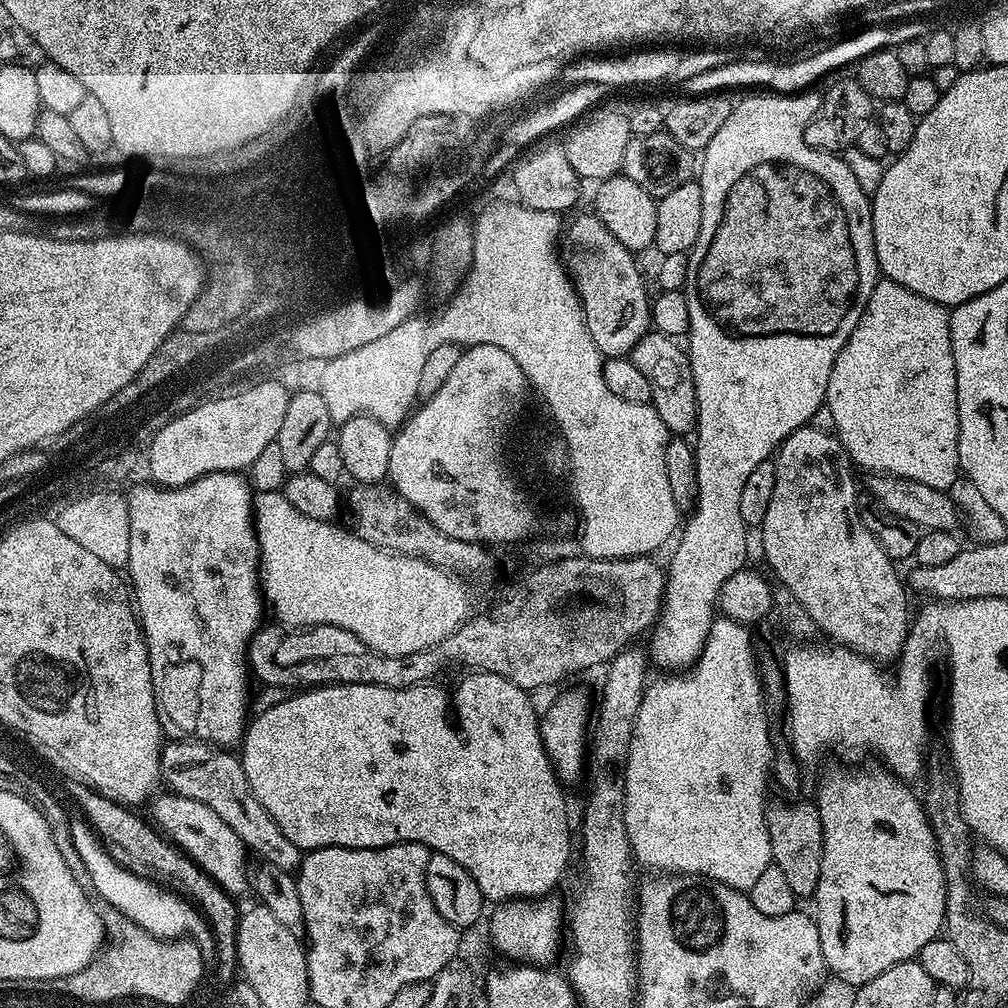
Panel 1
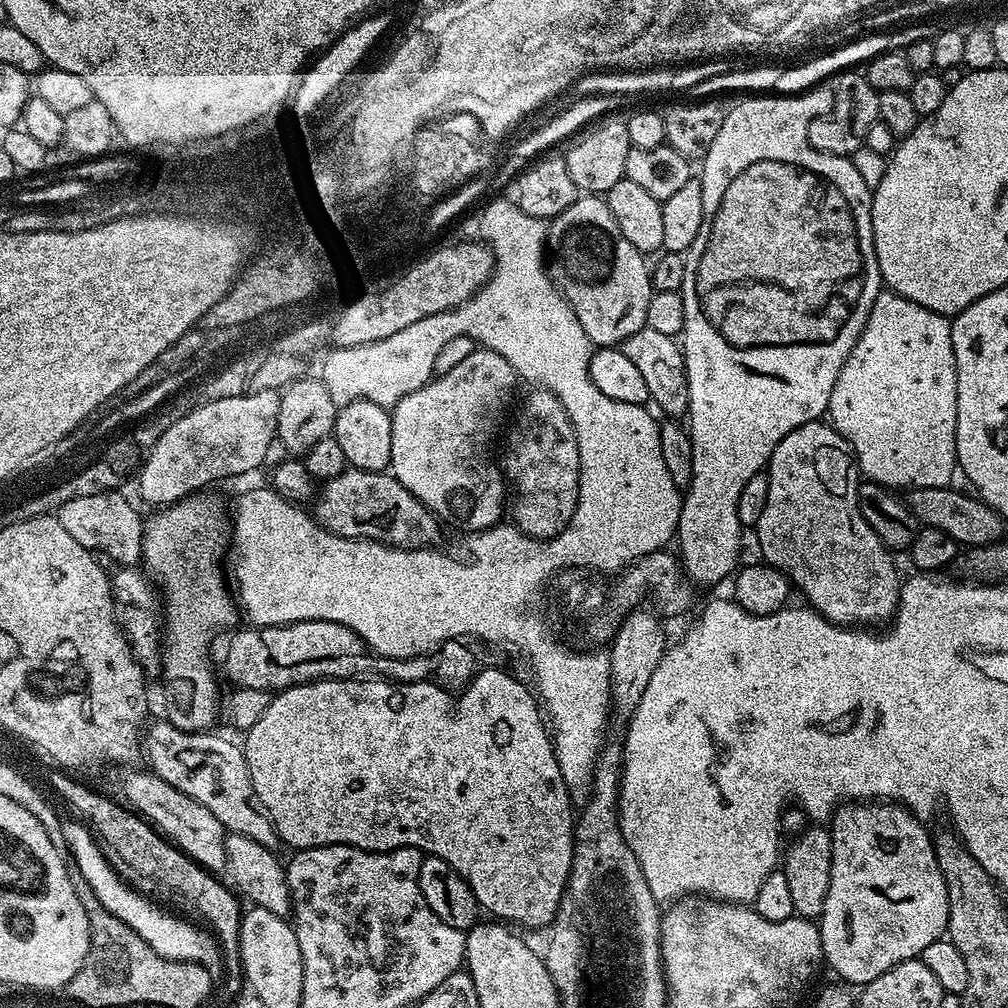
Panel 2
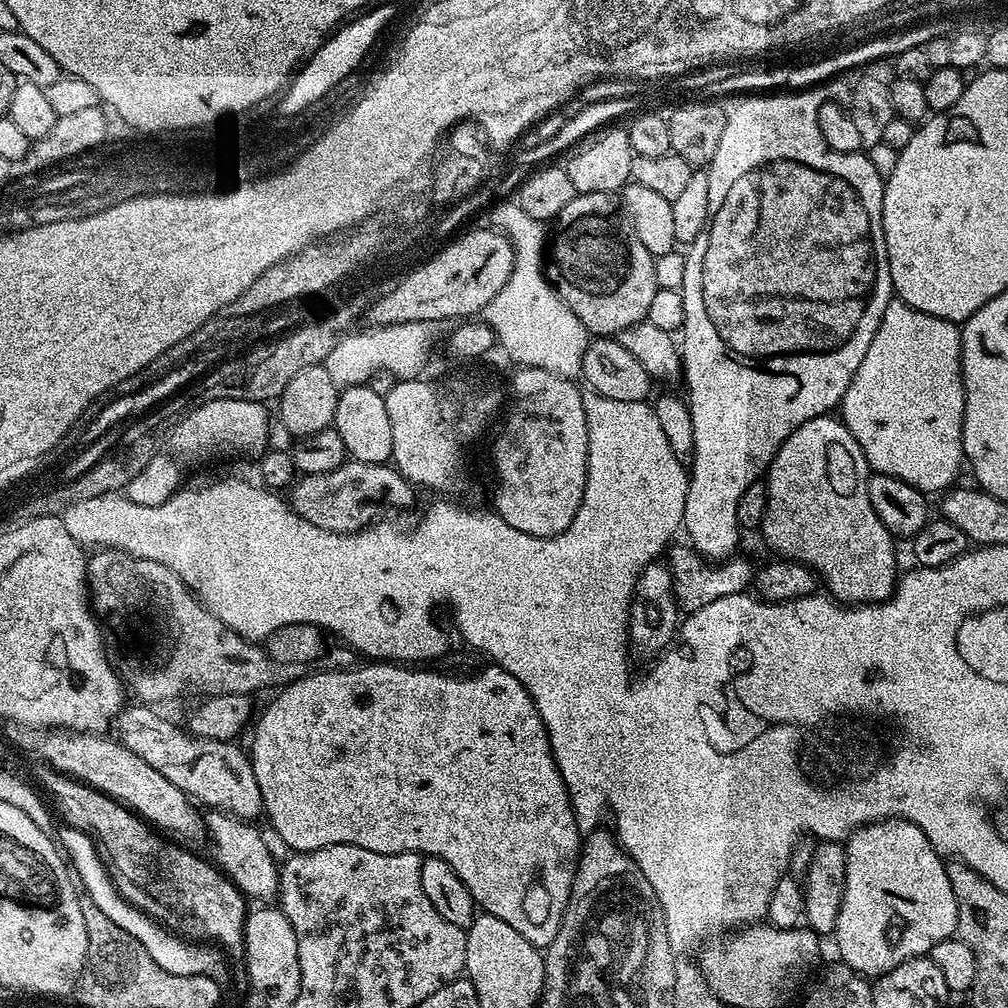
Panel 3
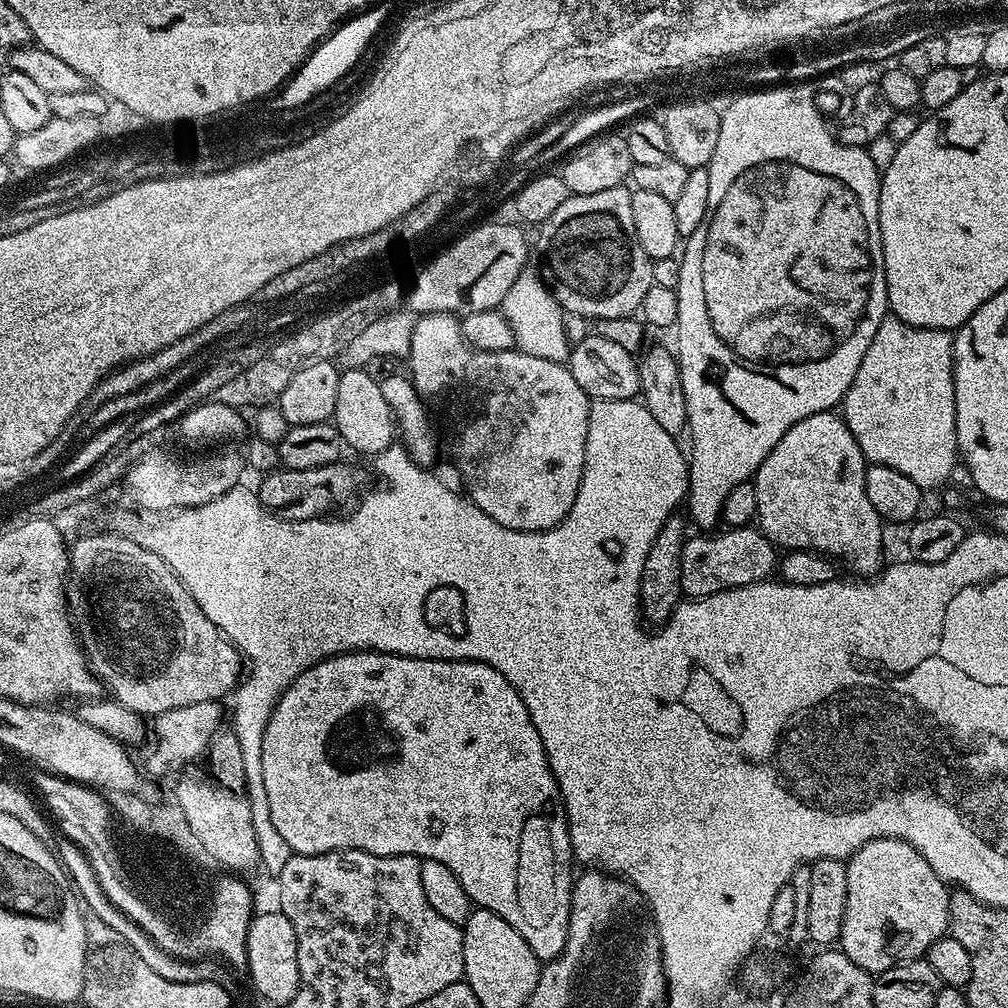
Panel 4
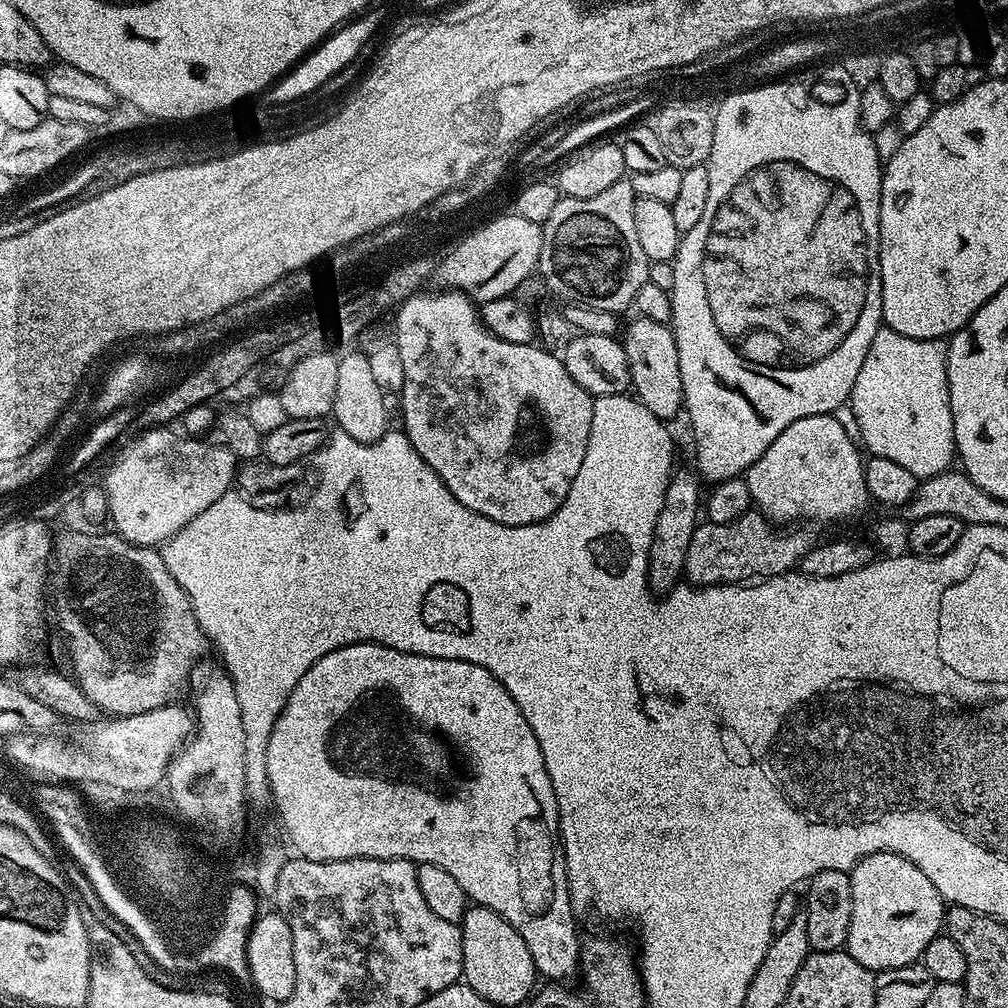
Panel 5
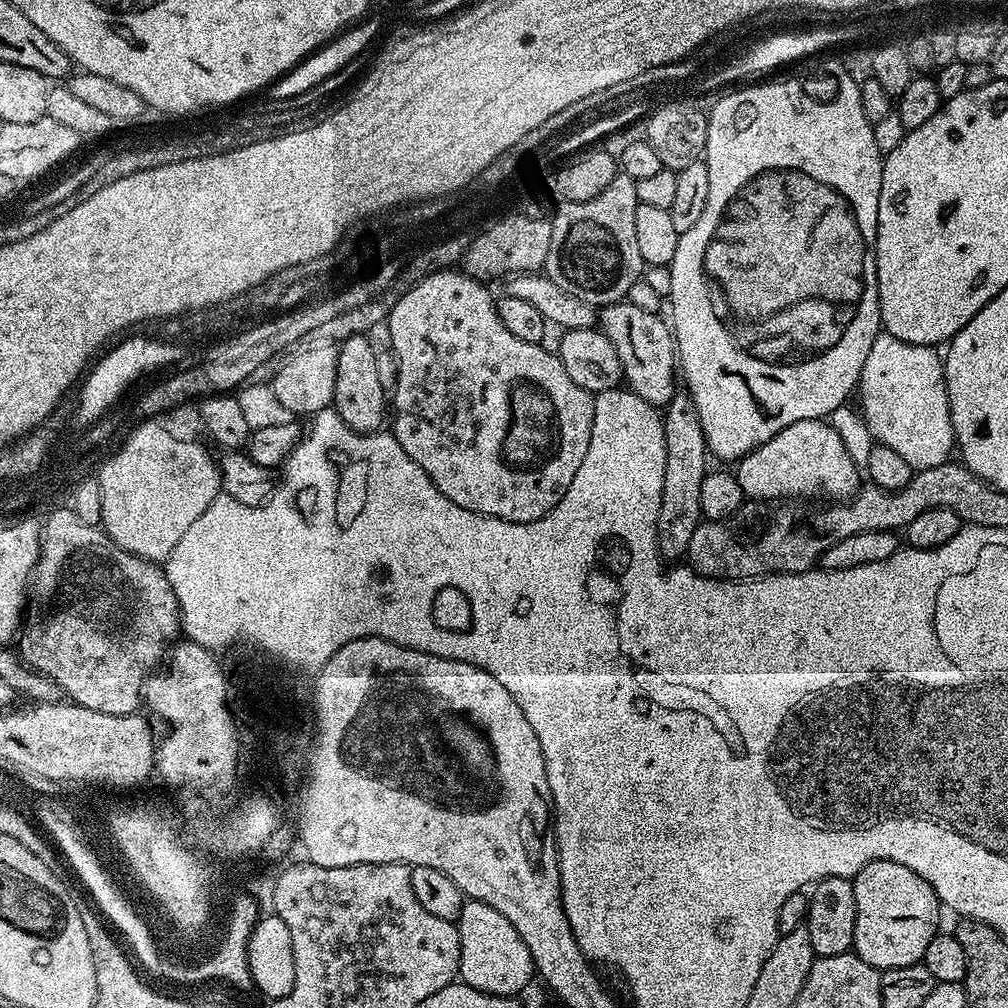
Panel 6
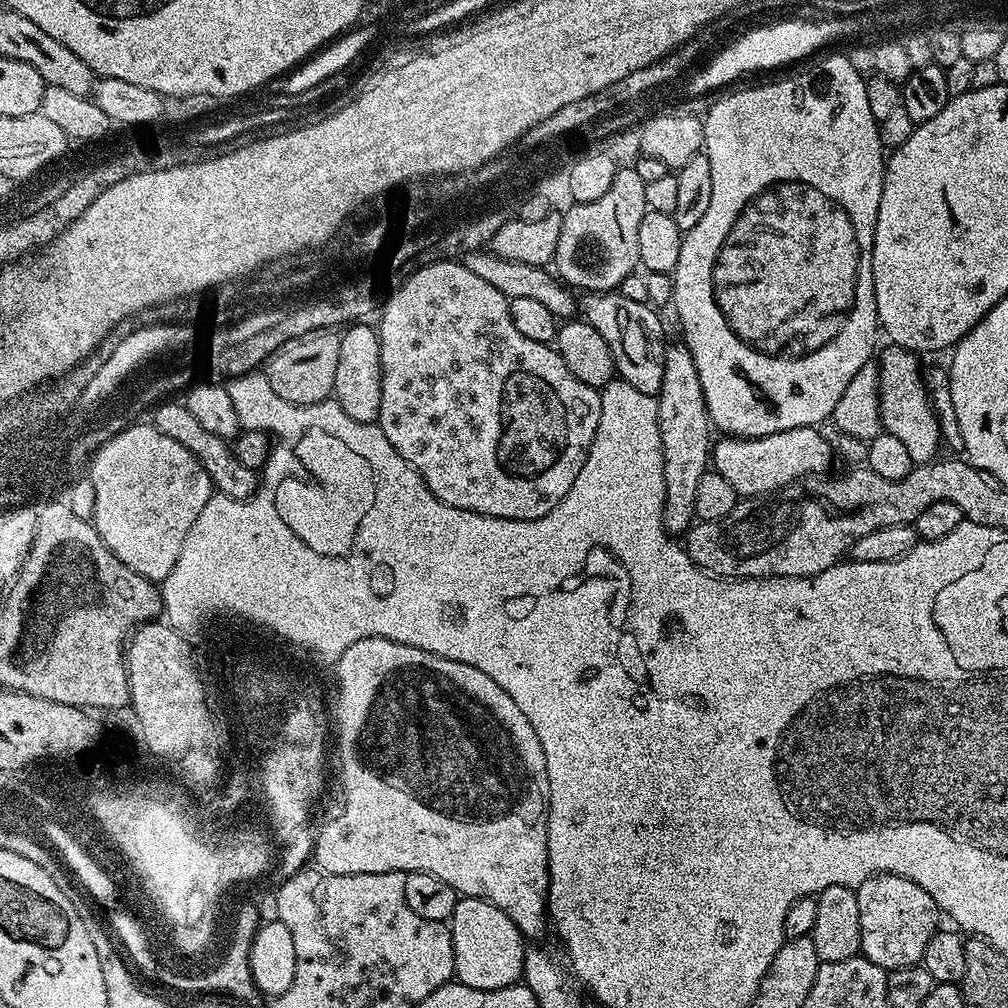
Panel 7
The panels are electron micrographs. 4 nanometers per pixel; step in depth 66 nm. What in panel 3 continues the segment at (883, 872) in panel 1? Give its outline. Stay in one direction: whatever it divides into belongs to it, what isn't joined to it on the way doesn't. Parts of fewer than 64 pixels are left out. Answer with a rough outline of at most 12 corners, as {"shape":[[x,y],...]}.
{"shape":[[909,820],[844,844],[839,959],[884,976],[956,936],[940,853]]}

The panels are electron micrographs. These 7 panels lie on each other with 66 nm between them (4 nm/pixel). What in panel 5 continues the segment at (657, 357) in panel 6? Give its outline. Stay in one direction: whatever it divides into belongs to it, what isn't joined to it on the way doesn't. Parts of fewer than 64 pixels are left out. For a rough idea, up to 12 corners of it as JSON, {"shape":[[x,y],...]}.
{"shape":[[637,315],[622,332],[631,391],[672,422],[684,406],[671,327]]}

